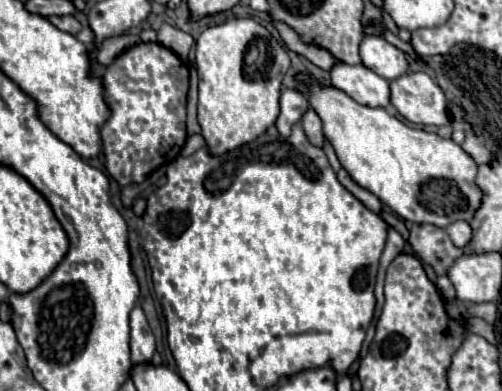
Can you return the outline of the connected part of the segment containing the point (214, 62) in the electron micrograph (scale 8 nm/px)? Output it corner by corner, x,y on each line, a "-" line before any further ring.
236,18
228,20
220,26
208,28
196,42
196,68
198,68
198,124
202,128
202,136
206,140
210,154
226,154
228,150
236,150
236,146
244,146
258,136
262,136
278,118
280,112
280,84
290,66
290,58
280,42
276,42
270,32
254,22
252,18

